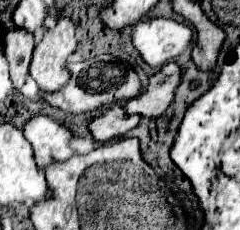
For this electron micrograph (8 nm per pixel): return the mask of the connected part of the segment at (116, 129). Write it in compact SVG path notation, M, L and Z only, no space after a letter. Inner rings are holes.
M114 104L102 116L92 120L90 132L98 142L110 142L122 138L128 130L136 128L140 122L142 122L140 114L128 114L122 106Z

